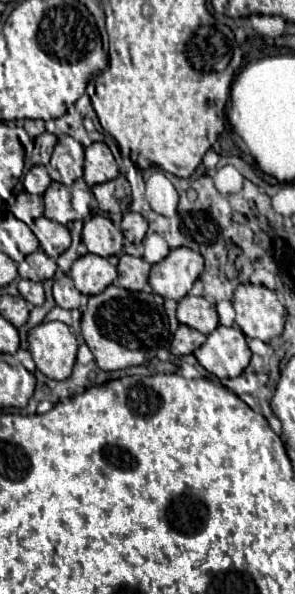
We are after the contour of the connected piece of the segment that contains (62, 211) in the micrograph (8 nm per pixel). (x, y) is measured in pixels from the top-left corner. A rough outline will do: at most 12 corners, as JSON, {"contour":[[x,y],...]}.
{"contour":[[83,179],[73,187],[51,183],[43,195],[45,217],[67,225],[91,215],[89,199],[75,205],[75,187],[88,190]]}

